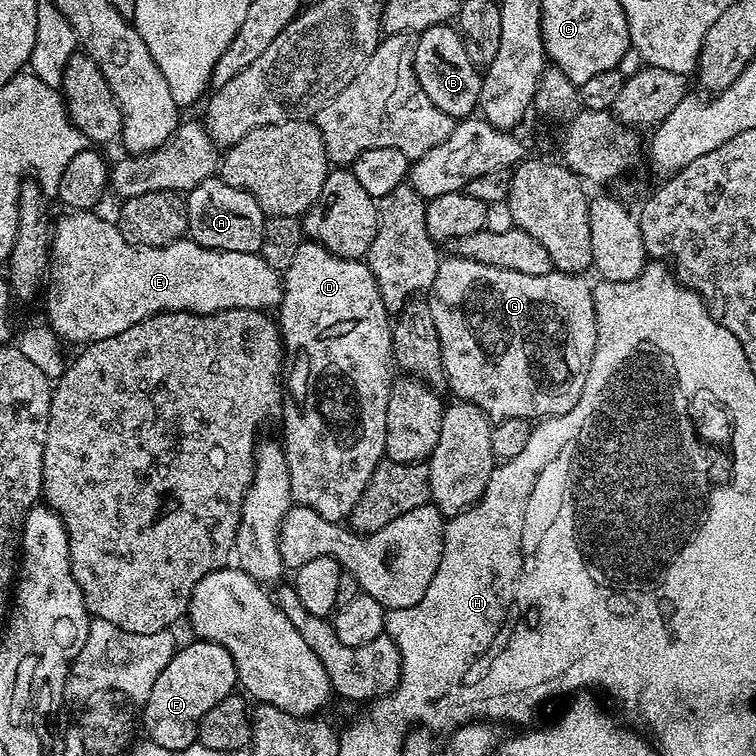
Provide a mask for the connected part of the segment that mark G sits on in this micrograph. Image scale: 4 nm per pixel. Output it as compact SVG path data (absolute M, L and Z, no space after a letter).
M452 254L441 259L438 274L434 278L430 295L427 297L430 310L434 314L434 326L438 330L438 342L442 350L444 363L444 379L447 391L453 392L457 401L473 404L481 408L489 420L499 422L510 418L522 418L529 422L539 421L549 416L561 416L571 410L582 398L582 386L586 386L586 378L590 374L590 366L596 349L596 315L594 314L593 285L588 284L588 276L574 272L558 272L550 274L518 274L518 270L502 270L498 266L490 266L482 262L474 262L470 258Z

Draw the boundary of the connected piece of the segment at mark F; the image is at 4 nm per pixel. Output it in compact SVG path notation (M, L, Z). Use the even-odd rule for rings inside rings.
M209 640L193 641L185 648L184 645L177 647L170 662L166 662L166 670L158 674L150 698L142 705L142 728L148 731L147 739L173 754L197 743L196 735L204 715L218 706L222 698L233 695L238 684L234 658L225 648Z

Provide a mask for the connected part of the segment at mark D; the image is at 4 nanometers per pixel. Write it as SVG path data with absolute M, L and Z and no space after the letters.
M301 242L298 254L294 254L294 262L283 269L282 283L284 293L278 305L278 323L280 326L280 340L284 343L287 356L286 375L282 380L282 421L284 420L284 457L286 466L290 470L290 490L293 501L302 507L309 507L320 514L322 518L337 522L344 522L351 517L354 506L362 498L366 486L370 482L370 474L385 459L386 446L386 402L392 393L394 379L394 361L392 359L392 320L388 307L382 302L382 294L378 294L378 282L374 282L374 274L368 269L364 260L342 258L321 244L315 242Z

